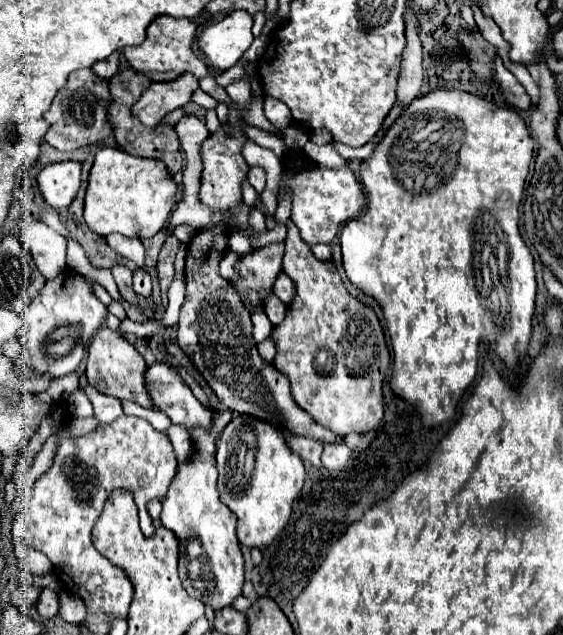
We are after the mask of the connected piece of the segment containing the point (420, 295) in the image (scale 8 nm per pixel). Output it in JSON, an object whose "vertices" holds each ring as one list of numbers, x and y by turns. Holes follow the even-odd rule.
{"vertices":[[437,87,417,99,411,101,409,109,405,109,397,121,387,129,385,137,375,147,373,155,361,163,361,183,367,193,367,207,363,213,349,221,349,227,341,229,341,249,343,249,343,267,347,271,347,277,353,285,363,289,367,295,375,297,377,303,383,307,383,315,387,321,387,331,393,345,393,373,391,373,391,389,413,403,423,419,425,427,435,427,439,423,449,421,455,415,455,405,461,399,467,385,475,379,477,371,477,347,481,341,493,341,497,343,499,357,513,367,519,361,519,355,525,353,529,335,531,335,531,317,535,307,535,269,533,269,533,255,527,249,521,233,519,233,519,203,523,199,523,187,529,173,529,163,533,157,533,139,523,123,523,119,509,107,499,107,479,95,451,89,451,87],[481,289,509,289,509,317,499,319,499,311,495,315,485,307,485,301,481,297]]}

